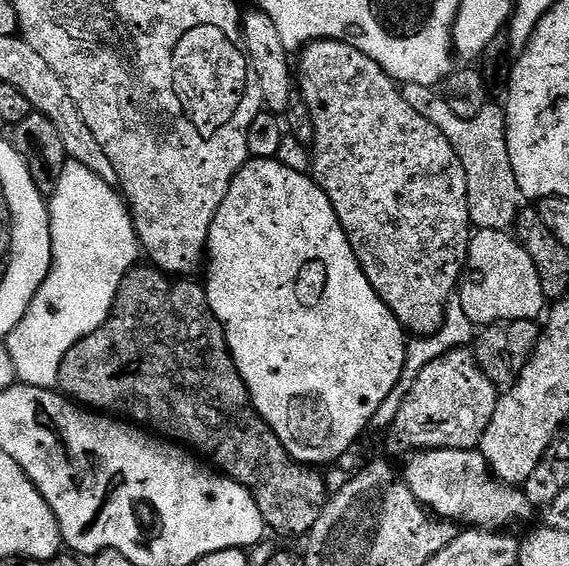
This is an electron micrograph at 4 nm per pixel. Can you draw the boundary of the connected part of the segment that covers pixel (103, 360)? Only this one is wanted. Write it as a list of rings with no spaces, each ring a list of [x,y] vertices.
[[[150,264],[135,265],[125,276],[125,280],[121,280],[121,288],[117,288],[117,296],[113,300],[113,308],[109,312],[105,324],[101,324],[101,328],[97,328],[77,344],[73,344],[73,348],[69,348],[69,352],[61,360],[58,389],[72,402],[84,408],[90,408],[92,411],[102,412],[108,416],[118,416],[120,419],[126,420],[164,440],[170,440],[184,448],[190,448],[200,459],[210,463],[218,473],[232,478],[234,482],[241,484],[251,493],[253,500],[257,500],[257,508],[261,508],[263,525],[268,531],[276,530],[279,534],[288,534],[291,538],[300,537],[299,539],[302,539],[310,534],[313,524],[317,524],[317,516],[321,516],[321,512],[325,508],[329,497],[326,480],[319,475],[322,473],[318,469],[308,466],[306,462],[293,460],[293,456],[289,456],[289,452],[285,452],[281,440],[277,440],[277,436],[271,431],[269,424],[265,424],[265,420],[260,418],[255,411],[245,380],[241,376],[241,372],[237,372],[237,364],[231,355],[223,326],[209,308],[206,289],[200,283],[198,286],[195,280],[176,280],[172,275],[165,274],[157,269],[156,266]]]

